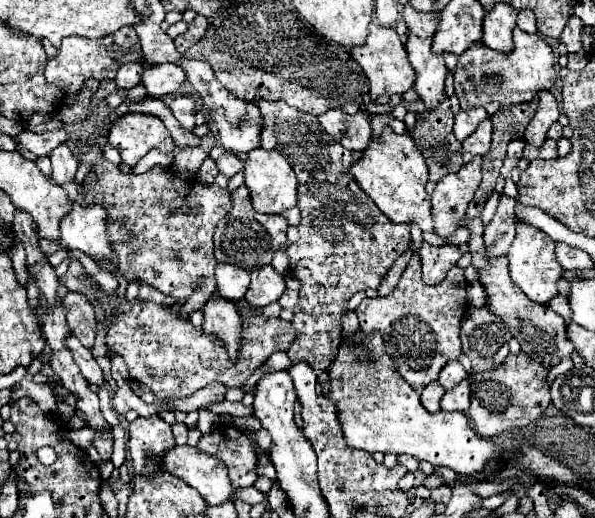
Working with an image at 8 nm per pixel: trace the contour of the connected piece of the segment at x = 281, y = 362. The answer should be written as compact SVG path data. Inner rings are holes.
M274 352L274 354L264 362L264 366L260 366L260 368L248 378L246 384L244 384L241 389L245 393L248 392L250 388L256 386L266 374L278 372L278 370L288 370L290 364L292 364L292 362L290 362L290 358L286 356L286 352Z

